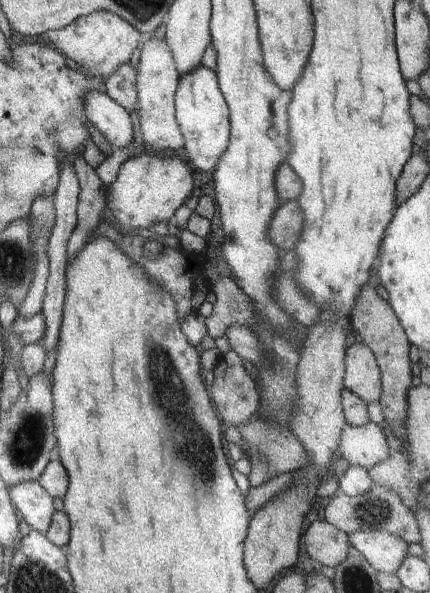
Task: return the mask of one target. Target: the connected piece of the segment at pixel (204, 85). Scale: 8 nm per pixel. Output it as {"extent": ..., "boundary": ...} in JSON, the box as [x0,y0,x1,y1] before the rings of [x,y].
{"extent":[174,63,230,172],"boundary":[[[200,63],[189,73],[179,77],[174,102],[175,117],[185,140],[189,165],[202,172],[213,172],[218,159],[224,154],[225,148],[228,148],[230,134],[230,111],[216,73]]]}

